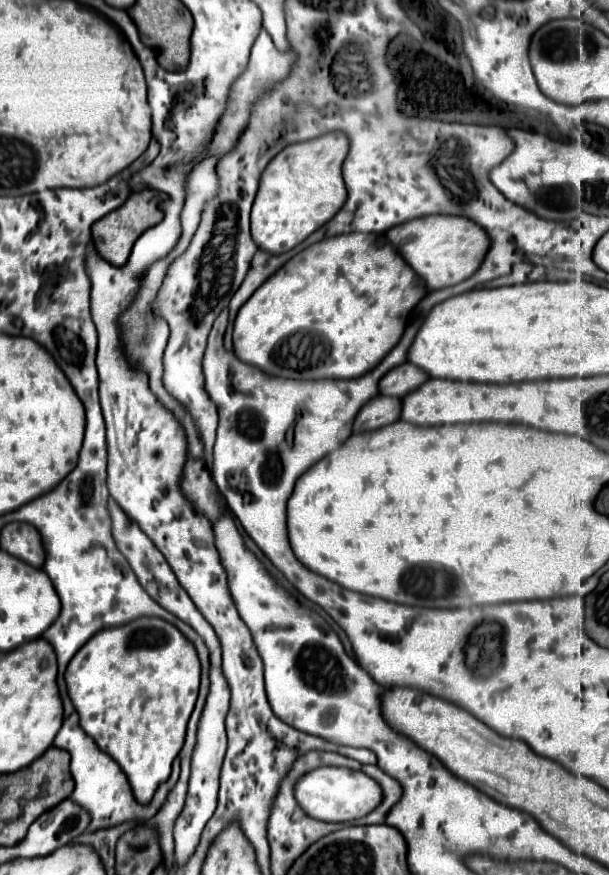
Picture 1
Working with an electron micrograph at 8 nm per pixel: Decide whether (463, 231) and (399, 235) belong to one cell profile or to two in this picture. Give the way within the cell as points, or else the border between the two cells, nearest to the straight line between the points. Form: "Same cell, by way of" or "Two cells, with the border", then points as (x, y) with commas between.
Same cell, by way of (431, 231)

